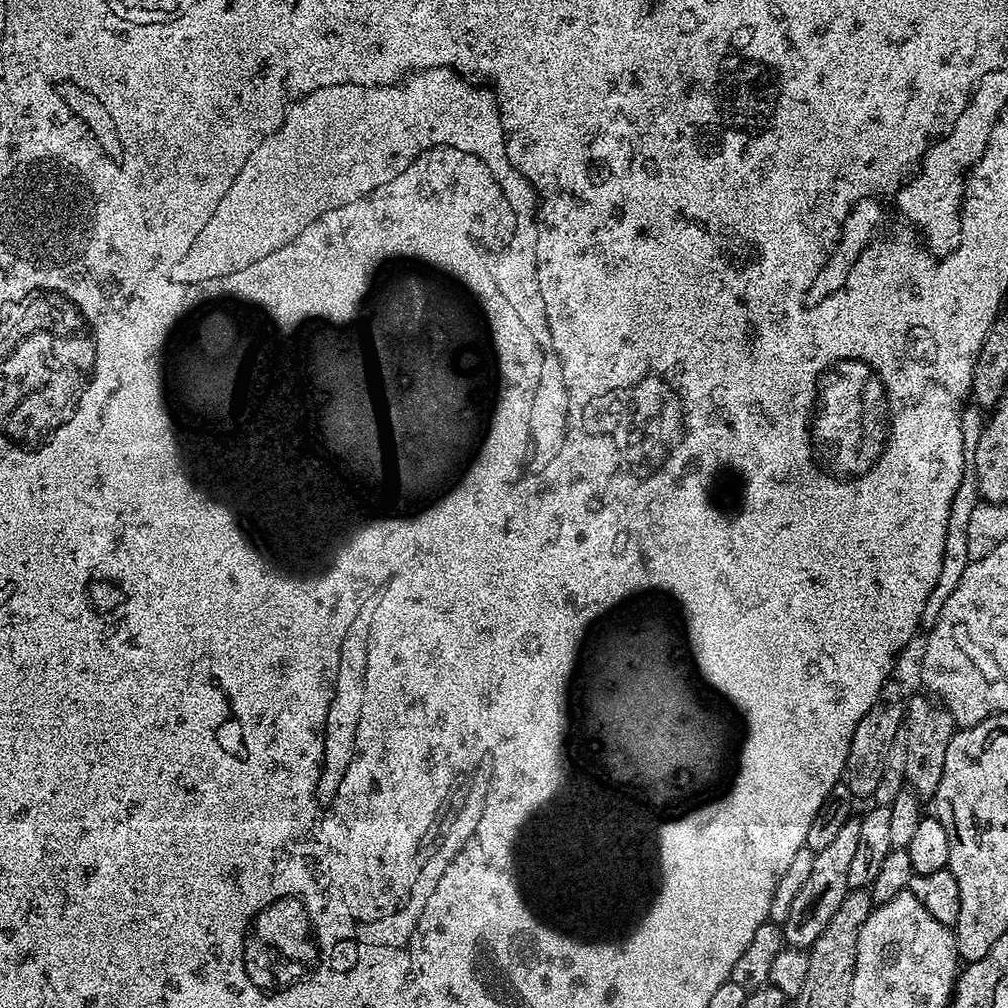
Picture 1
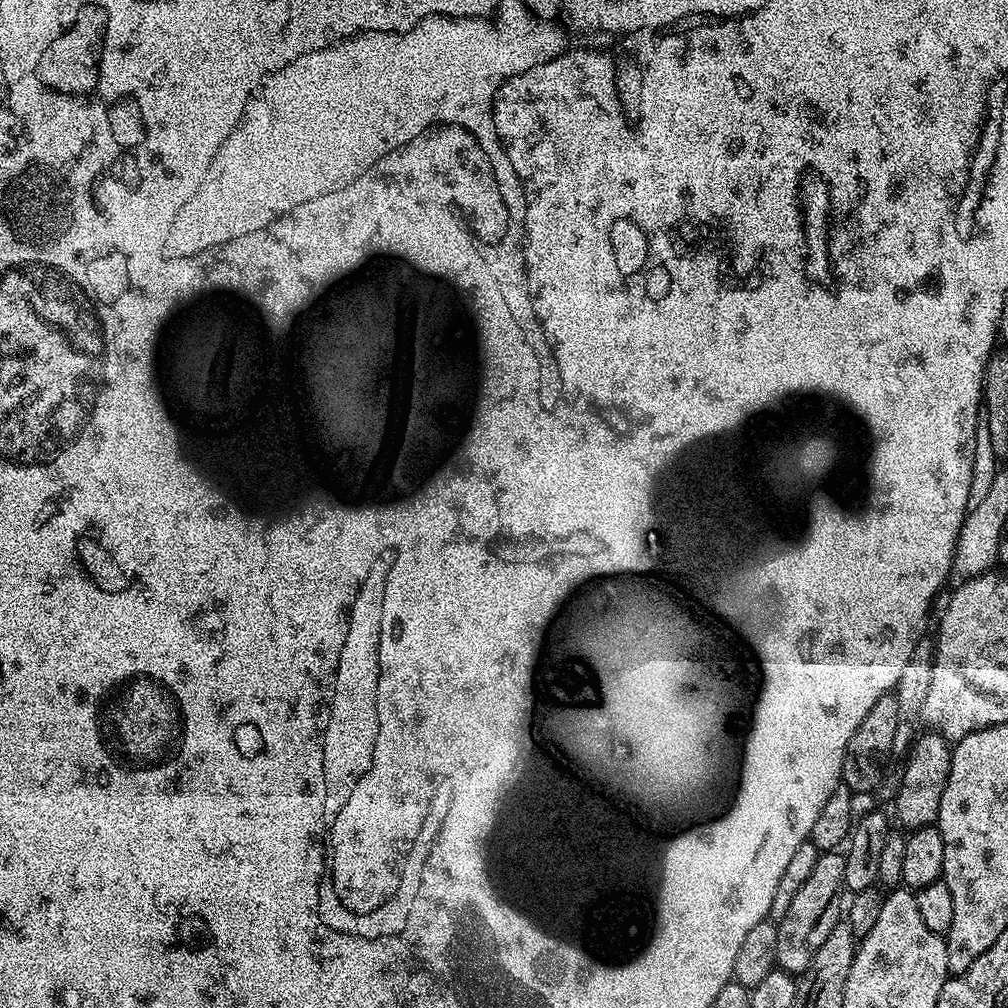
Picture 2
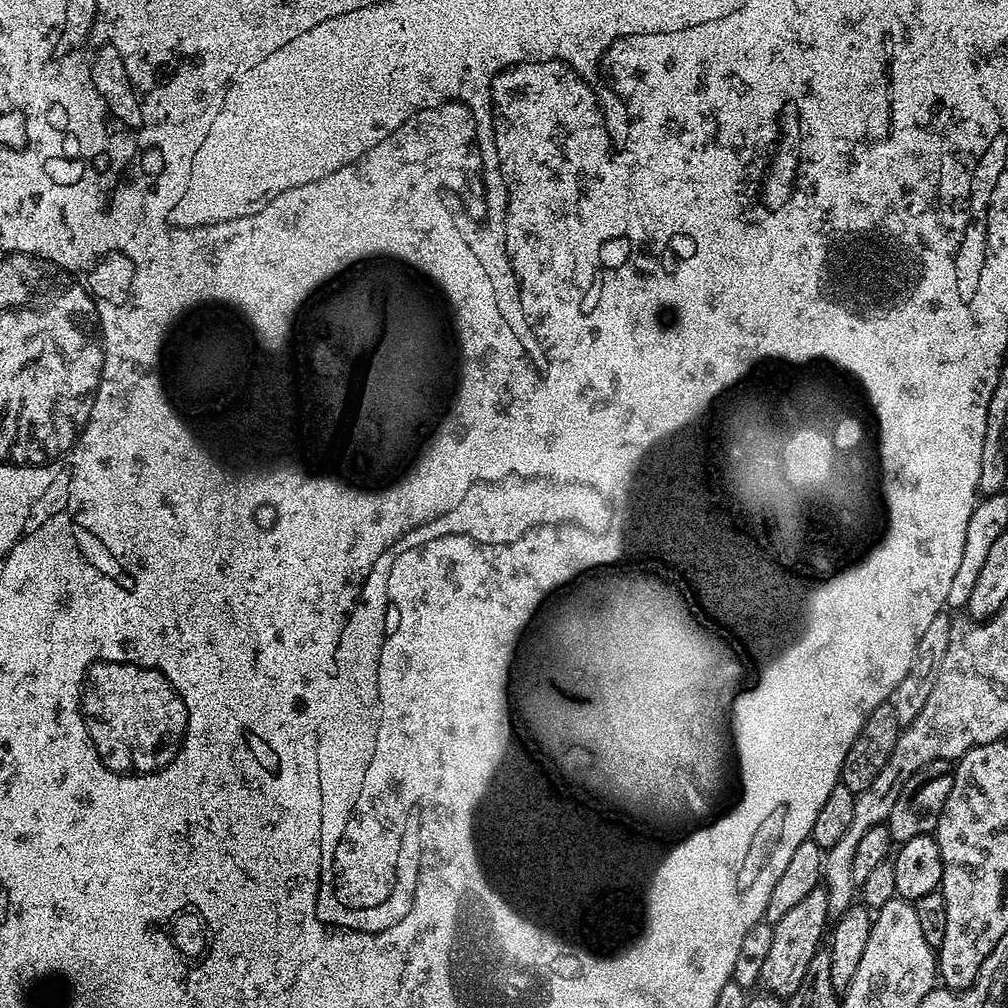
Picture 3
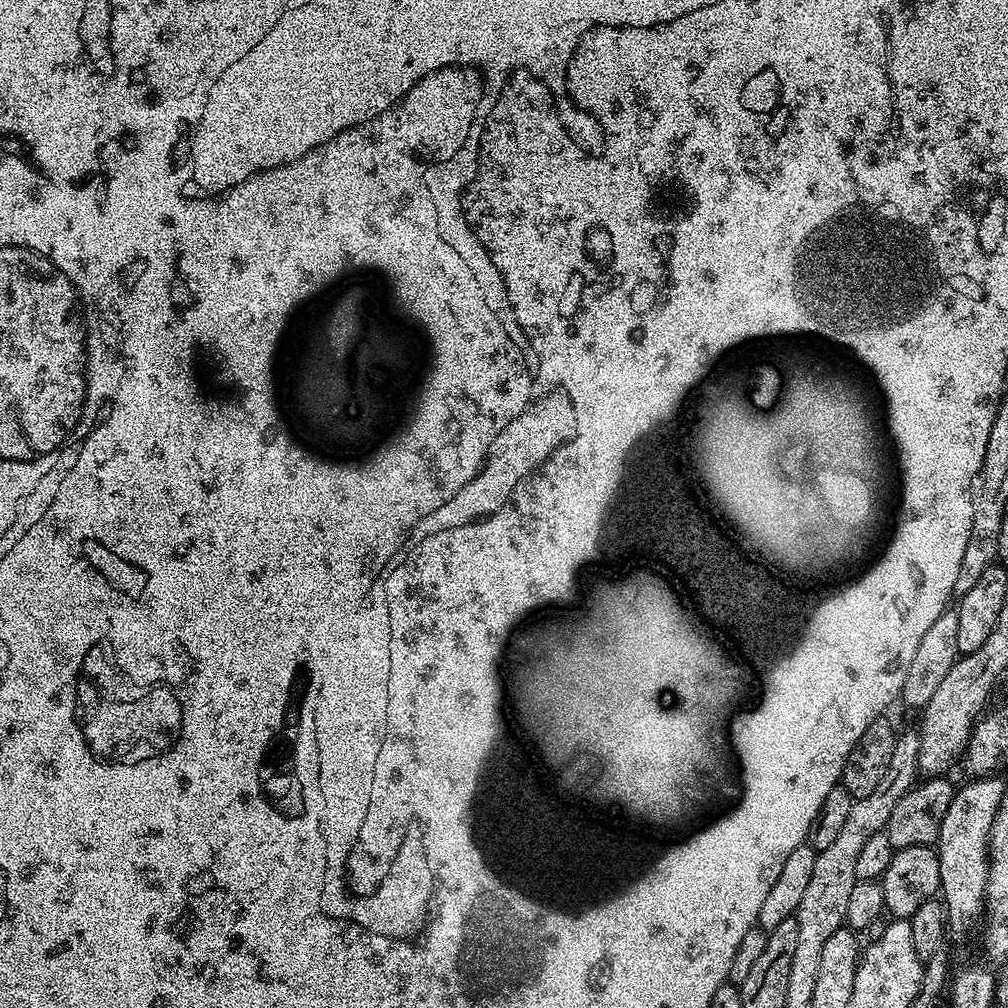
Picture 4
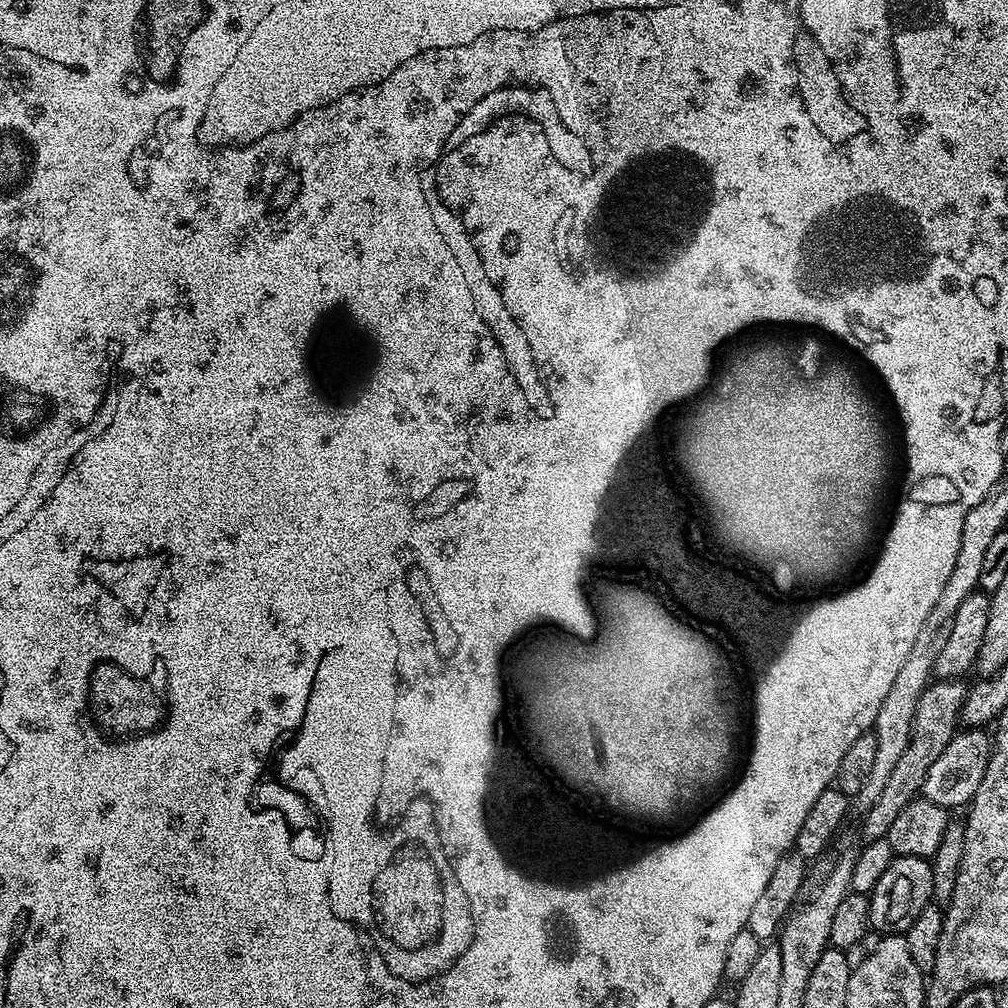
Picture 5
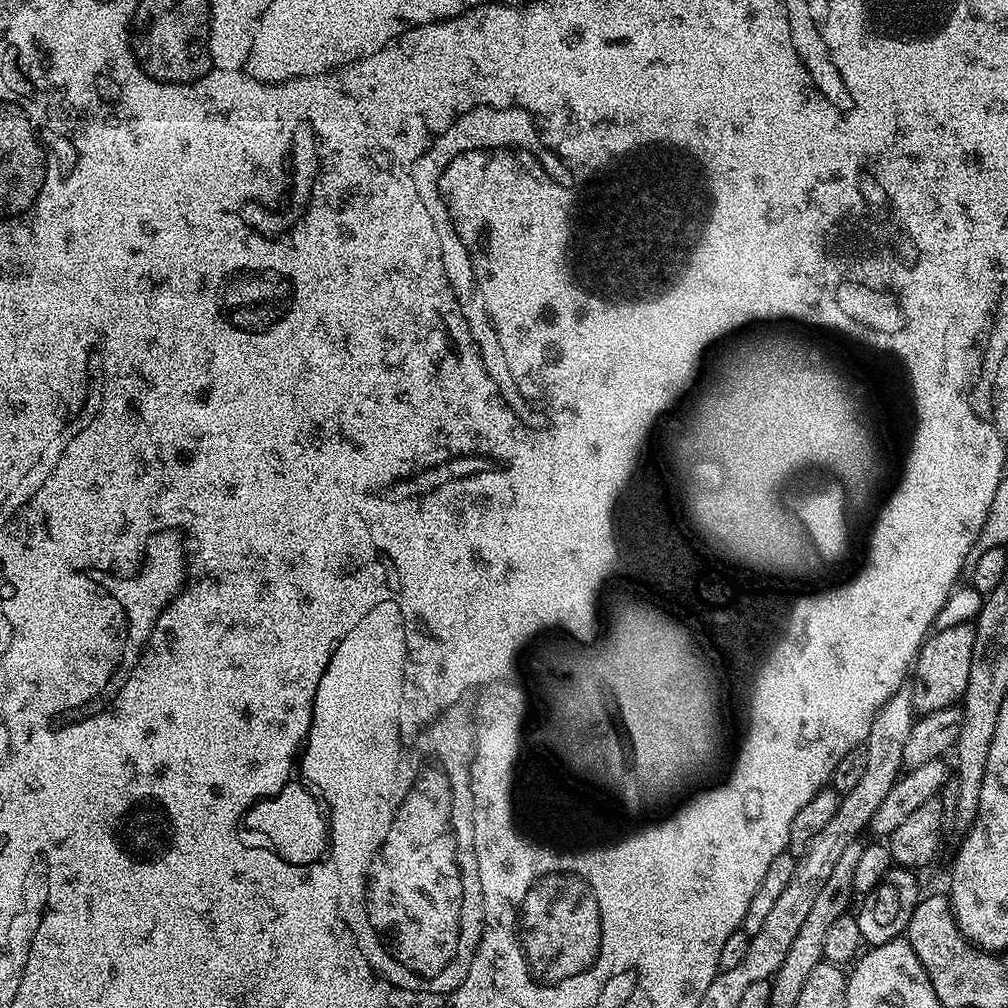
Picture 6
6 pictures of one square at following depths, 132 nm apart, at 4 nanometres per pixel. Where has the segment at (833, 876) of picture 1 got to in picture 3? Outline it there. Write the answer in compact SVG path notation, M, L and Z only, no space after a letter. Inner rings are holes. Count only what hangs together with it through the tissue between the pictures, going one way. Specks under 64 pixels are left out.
M818 887L810 890L810 894L806 894L806 898L798 902L798 906L793 906L779 922L772 925L774 939L764 959L759 982L759 987L767 995L787 998L794 994L794 990L798 990L798 986L802 986L806 970L810 967L810 958L814 958L814 954L821 951L820 939L823 936L825 939L829 920L828 893L823 887Z

